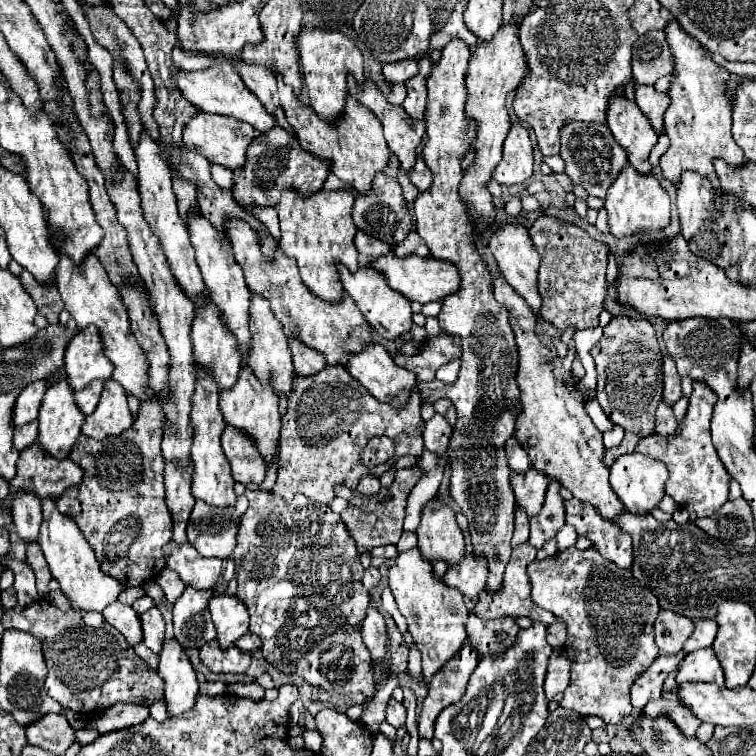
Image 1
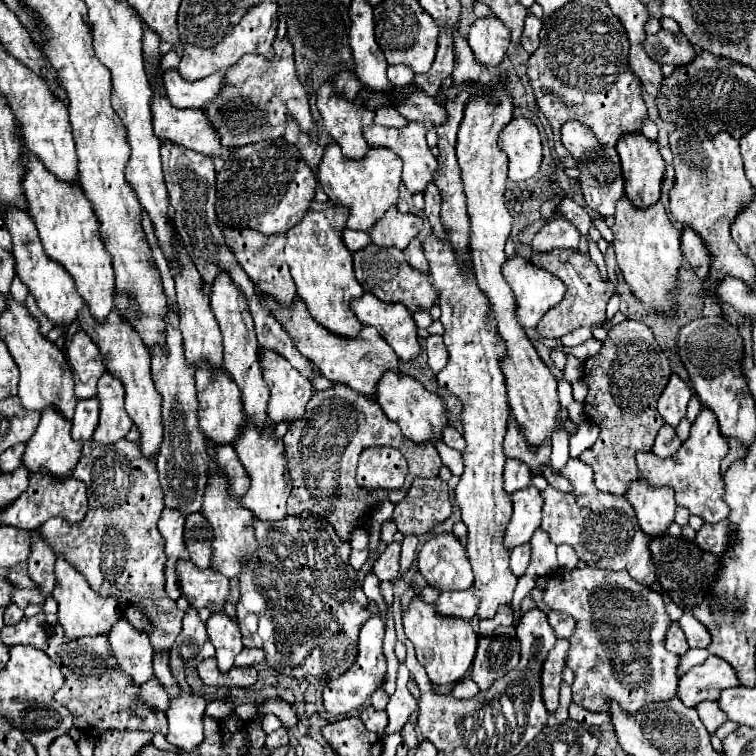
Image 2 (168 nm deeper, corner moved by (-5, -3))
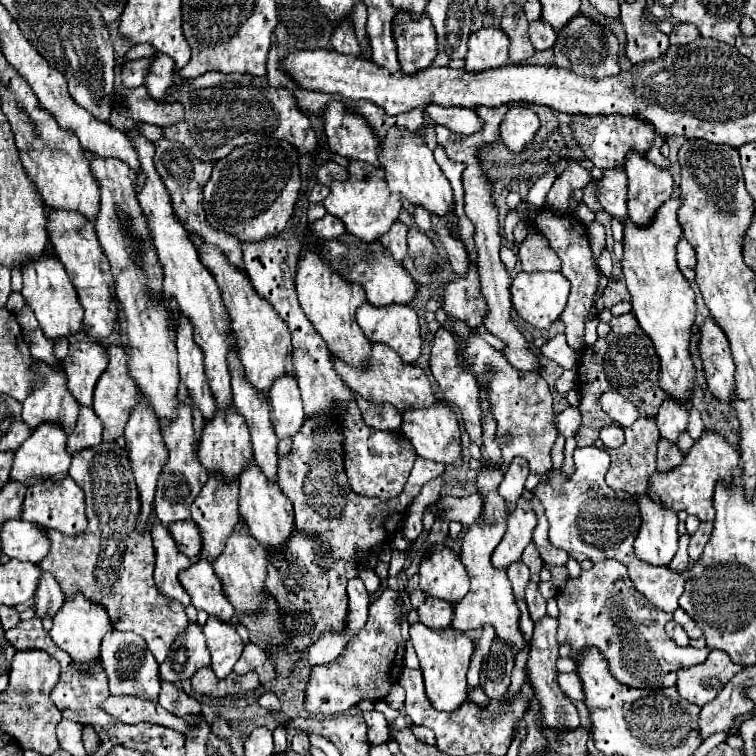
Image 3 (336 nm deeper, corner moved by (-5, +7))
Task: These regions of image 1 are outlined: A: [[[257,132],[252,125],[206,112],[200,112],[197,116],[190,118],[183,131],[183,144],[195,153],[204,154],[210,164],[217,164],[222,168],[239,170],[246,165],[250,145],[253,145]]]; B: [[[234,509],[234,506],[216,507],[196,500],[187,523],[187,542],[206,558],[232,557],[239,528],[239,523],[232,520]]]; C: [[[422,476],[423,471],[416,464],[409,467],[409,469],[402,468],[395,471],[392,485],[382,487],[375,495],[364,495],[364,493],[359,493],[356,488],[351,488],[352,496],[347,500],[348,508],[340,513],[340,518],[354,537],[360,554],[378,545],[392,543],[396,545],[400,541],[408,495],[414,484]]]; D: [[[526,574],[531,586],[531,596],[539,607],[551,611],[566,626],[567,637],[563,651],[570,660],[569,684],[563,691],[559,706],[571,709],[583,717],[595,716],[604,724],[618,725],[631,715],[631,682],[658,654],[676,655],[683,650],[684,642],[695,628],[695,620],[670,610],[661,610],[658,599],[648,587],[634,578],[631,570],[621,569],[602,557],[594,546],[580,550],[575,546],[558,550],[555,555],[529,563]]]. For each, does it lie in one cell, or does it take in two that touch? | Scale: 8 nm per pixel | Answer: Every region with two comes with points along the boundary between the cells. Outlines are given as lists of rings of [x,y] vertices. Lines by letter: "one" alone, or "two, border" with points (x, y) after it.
A: one
B: one
C: one
D: two, border (661, 610), (653, 623), (654, 642), (659, 653)

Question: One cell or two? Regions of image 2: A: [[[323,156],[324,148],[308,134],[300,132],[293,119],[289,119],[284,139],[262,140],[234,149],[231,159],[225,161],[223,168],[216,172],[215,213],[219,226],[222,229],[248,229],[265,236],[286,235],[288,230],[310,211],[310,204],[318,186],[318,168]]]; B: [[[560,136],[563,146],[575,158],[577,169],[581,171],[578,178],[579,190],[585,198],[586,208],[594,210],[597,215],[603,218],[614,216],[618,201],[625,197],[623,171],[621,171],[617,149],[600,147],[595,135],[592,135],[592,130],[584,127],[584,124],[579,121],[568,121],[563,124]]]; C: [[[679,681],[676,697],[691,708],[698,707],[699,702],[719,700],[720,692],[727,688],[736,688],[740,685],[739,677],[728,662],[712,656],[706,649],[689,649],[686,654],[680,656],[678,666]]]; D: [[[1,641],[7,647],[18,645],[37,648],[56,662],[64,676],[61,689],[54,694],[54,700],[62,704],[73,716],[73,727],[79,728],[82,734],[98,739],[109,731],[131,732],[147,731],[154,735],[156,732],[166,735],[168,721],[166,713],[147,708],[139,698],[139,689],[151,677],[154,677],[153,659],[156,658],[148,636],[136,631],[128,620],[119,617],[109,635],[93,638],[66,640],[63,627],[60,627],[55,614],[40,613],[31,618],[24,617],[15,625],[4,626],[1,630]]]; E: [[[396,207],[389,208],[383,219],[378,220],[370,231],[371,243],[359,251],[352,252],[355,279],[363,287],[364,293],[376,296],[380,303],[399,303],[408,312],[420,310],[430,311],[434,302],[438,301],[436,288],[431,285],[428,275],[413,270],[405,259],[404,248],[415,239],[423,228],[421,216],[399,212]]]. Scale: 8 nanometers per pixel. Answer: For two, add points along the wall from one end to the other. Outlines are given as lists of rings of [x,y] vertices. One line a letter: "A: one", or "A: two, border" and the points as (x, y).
A: two, border (283, 139), (292, 143), (297, 148), (300, 156), (316, 178)
B: one
C: two, border (710, 655), (701, 663), (690, 667), (680, 677)
D: two, border (107, 635), (107, 644), (116, 665), (134, 685), (139, 687)
E: two, border (371, 243), (382, 247), (398, 247), (403, 250)

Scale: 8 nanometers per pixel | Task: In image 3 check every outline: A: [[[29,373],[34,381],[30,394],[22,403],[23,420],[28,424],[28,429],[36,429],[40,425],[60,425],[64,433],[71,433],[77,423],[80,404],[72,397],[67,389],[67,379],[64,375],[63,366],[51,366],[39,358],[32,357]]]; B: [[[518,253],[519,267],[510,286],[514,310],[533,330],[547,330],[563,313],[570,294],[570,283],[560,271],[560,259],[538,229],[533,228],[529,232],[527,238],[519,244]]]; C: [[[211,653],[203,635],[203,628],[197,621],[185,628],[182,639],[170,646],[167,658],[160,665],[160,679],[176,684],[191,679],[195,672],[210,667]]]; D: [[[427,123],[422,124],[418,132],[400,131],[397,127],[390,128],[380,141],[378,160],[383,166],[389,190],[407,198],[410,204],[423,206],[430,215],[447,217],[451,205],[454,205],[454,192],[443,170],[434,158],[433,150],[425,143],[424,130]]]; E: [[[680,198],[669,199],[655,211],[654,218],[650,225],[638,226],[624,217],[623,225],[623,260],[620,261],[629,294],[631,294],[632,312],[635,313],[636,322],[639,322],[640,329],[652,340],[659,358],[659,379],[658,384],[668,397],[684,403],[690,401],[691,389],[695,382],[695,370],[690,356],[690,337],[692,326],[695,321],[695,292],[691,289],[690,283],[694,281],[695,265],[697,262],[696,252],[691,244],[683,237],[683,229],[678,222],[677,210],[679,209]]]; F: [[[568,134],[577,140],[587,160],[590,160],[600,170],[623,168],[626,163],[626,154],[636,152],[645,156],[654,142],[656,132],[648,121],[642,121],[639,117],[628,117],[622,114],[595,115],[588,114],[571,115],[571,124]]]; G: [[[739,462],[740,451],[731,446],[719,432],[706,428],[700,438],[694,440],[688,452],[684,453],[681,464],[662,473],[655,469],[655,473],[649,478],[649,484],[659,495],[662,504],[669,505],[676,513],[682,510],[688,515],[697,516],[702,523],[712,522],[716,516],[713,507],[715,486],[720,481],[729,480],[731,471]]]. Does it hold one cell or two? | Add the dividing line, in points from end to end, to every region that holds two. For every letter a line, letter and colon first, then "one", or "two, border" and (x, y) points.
A: one
B: two, border (518, 269), (523, 269), (527, 272), (559, 271)
C: one
D: one
E: two, border (682, 237), (676, 243), (675, 257), (678, 269), (690, 282)
F: one
G: one

